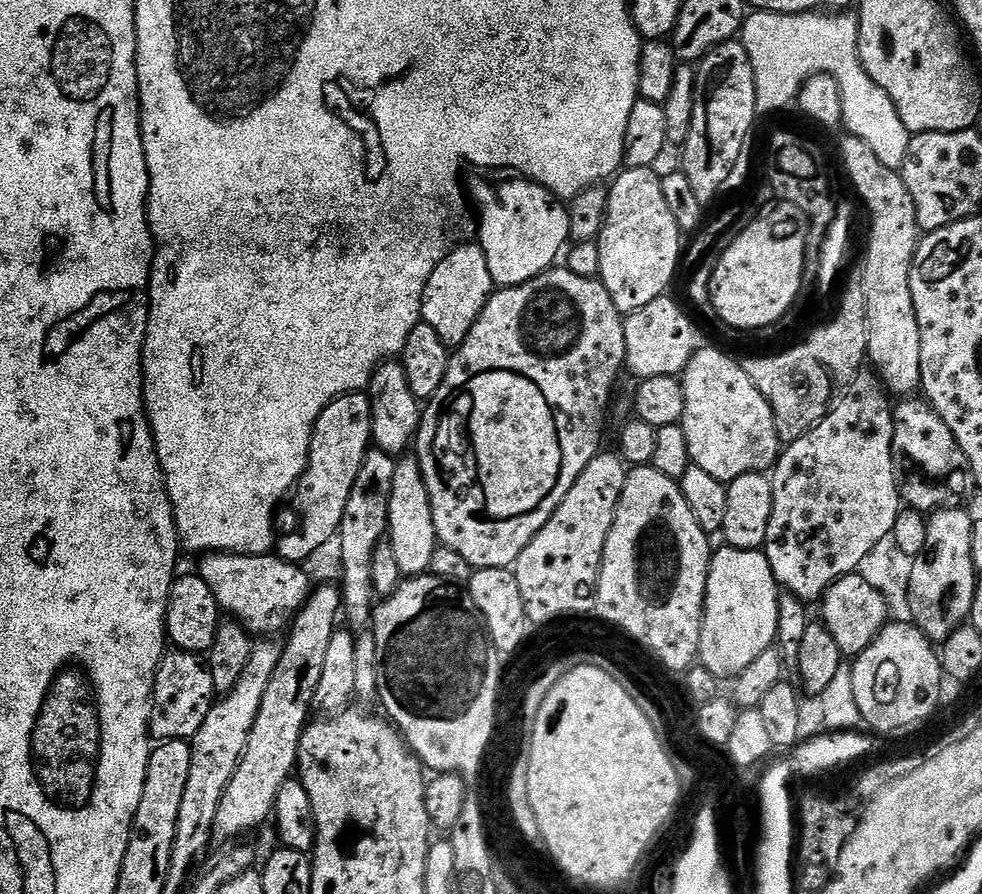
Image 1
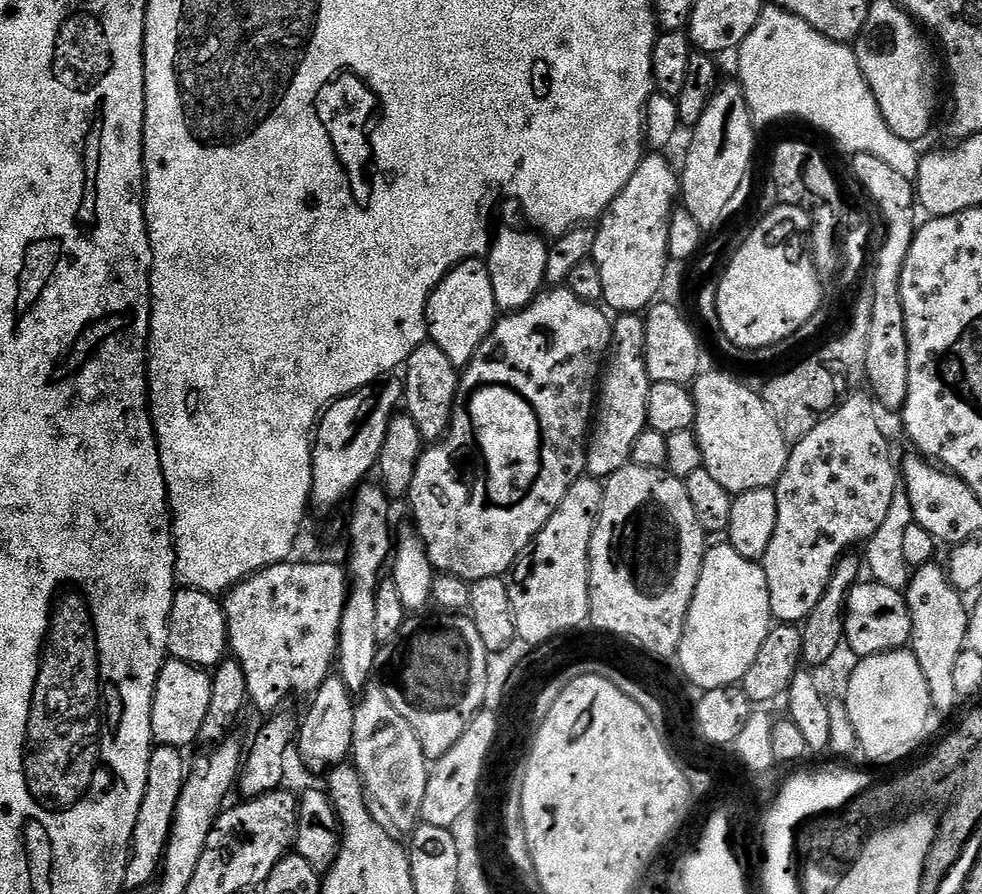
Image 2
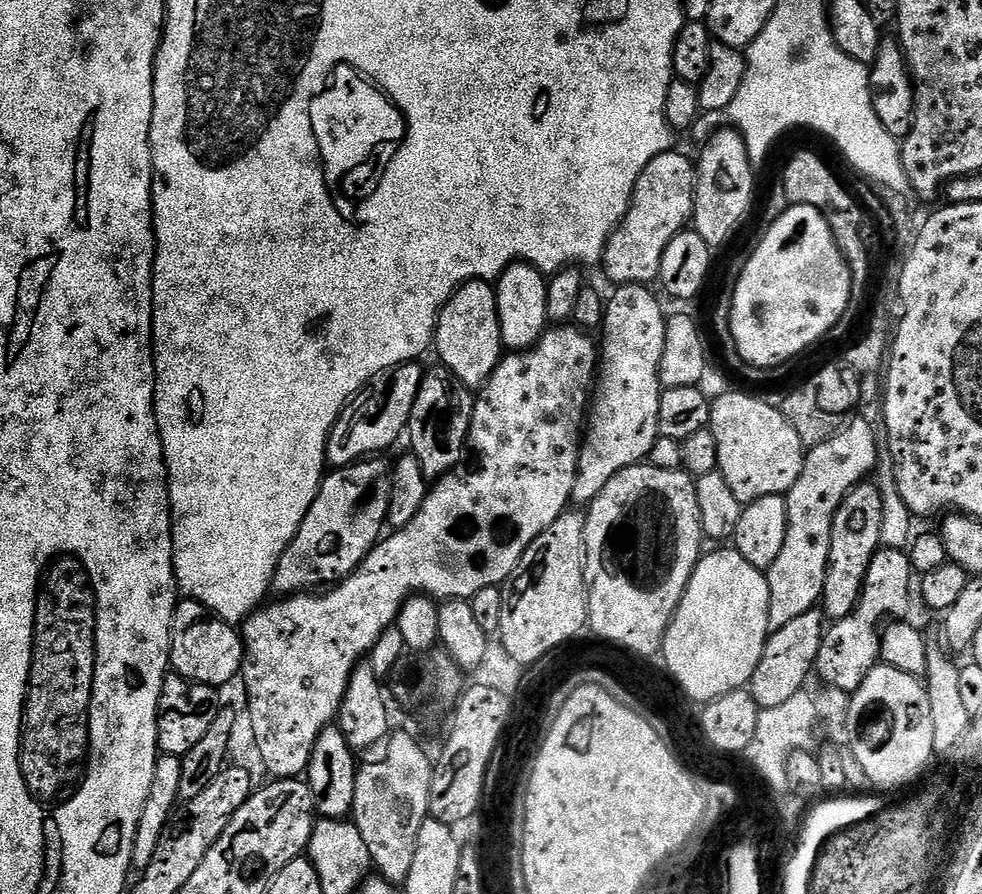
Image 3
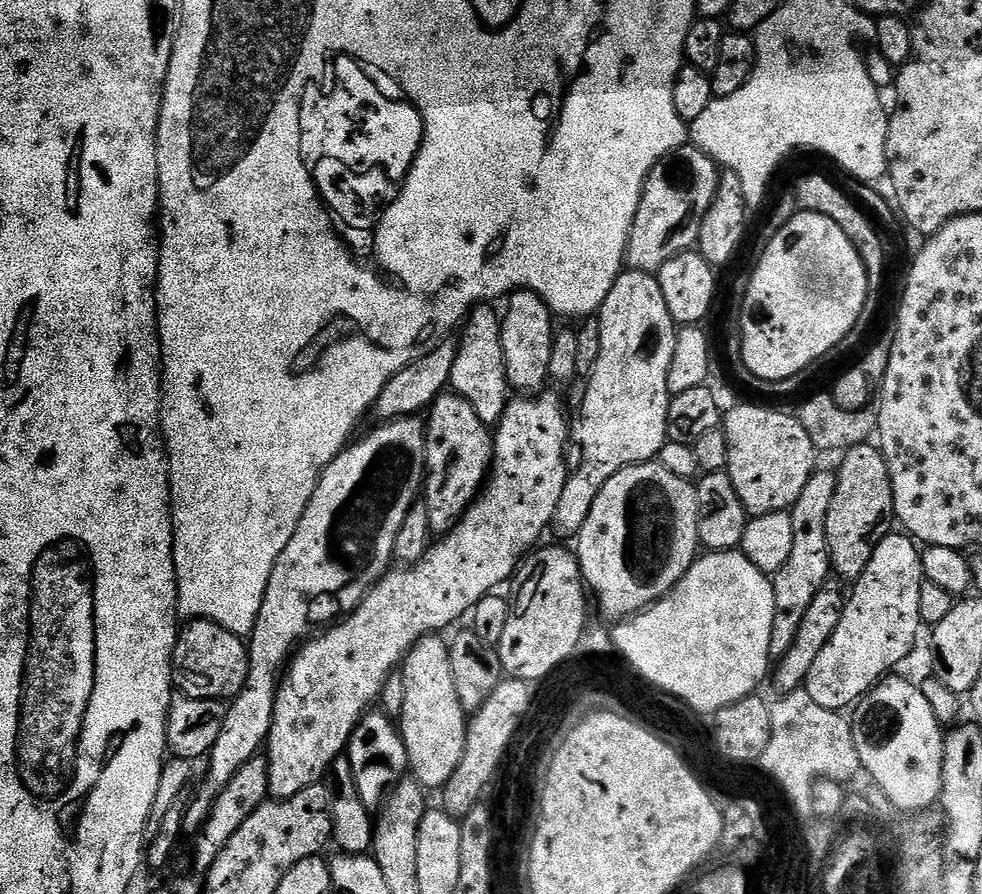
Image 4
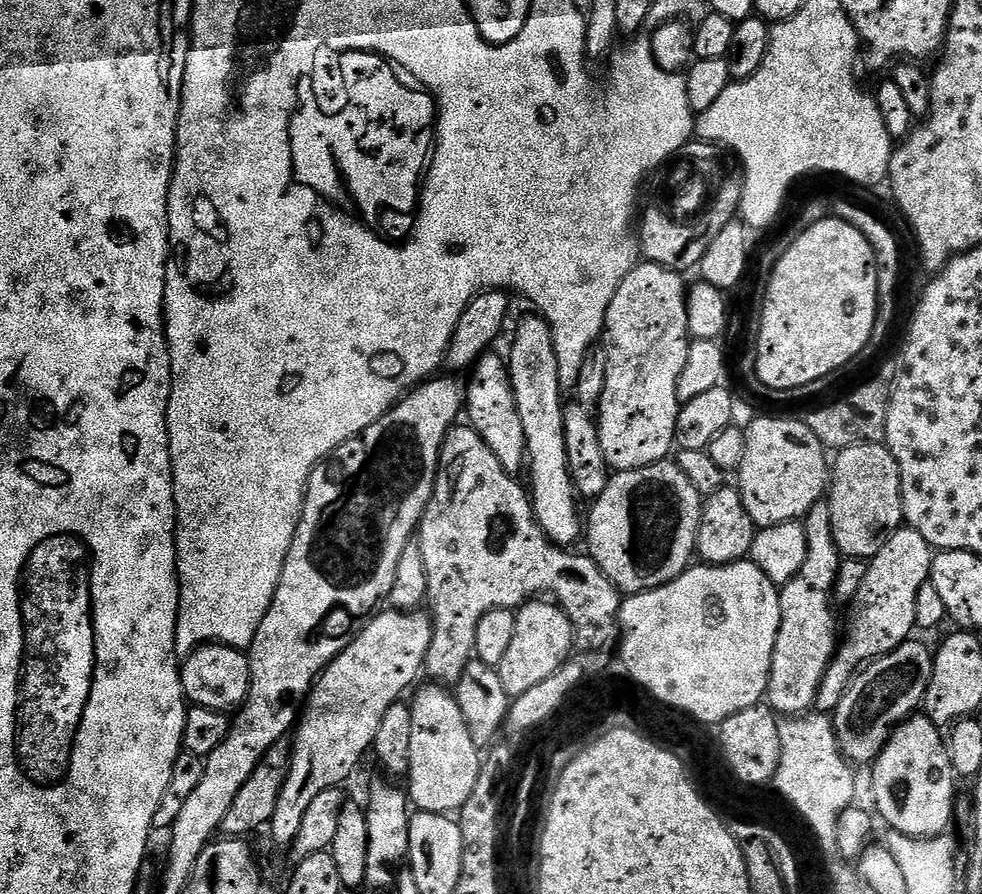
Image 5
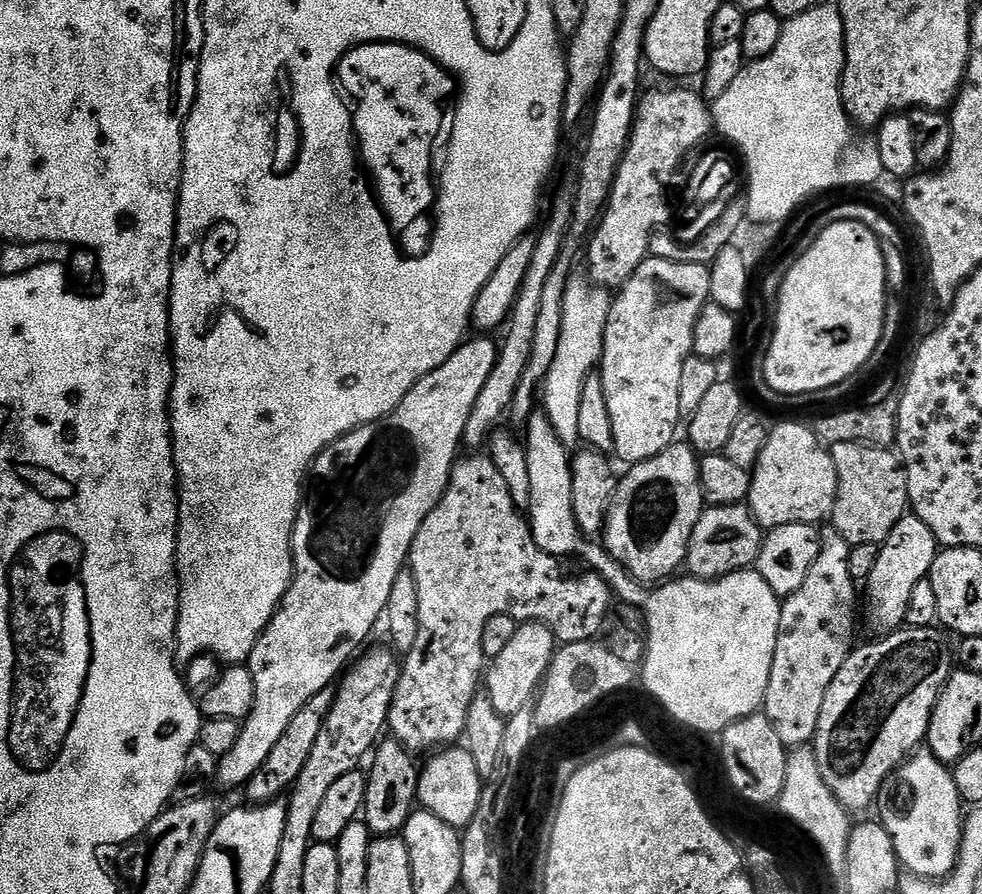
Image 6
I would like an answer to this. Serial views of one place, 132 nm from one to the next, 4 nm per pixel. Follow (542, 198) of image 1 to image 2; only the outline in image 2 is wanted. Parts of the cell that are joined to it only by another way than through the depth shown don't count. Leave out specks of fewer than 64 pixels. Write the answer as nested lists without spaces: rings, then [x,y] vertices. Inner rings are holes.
[[[504,228],[495,235],[492,247],[486,257],[494,287],[496,307],[509,313],[525,308],[545,285],[546,258],[549,245],[535,231]]]

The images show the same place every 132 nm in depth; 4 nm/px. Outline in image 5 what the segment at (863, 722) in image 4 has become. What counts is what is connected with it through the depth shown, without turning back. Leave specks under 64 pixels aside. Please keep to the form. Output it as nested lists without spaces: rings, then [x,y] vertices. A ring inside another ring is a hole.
[[[913,714],[903,720],[892,732],[892,736],[871,765],[872,796],[876,799],[875,811],[885,820],[893,832],[900,832],[909,837],[933,837],[949,831],[948,823],[953,823],[954,809],[958,803],[956,783],[958,777],[950,762],[950,754],[945,737],[940,736],[941,729],[929,716]]]

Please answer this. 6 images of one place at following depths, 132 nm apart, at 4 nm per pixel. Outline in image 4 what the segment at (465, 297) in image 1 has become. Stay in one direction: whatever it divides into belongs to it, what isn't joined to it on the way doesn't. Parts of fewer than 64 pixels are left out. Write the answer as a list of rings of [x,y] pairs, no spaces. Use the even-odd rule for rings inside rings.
[[[491,303],[477,304],[463,321],[450,381],[451,391],[470,402],[470,406],[474,406],[474,414],[478,414],[478,418],[489,426],[500,423],[504,407],[510,399],[506,362],[503,360],[502,316],[499,311],[496,313],[492,308],[495,307]]]

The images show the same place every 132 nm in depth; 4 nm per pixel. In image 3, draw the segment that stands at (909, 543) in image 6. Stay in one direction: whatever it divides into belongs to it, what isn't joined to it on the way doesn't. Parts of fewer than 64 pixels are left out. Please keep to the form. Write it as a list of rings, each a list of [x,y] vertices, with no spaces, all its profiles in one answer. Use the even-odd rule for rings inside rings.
[[[881,547],[874,553],[869,569],[866,570],[864,587],[856,609],[848,617],[835,621],[825,631],[824,641],[818,650],[815,675],[821,676],[829,688],[837,688],[847,694],[856,692],[858,686],[862,686],[866,674],[870,674],[870,670],[880,660],[882,625],[907,617],[904,615],[912,604],[912,596],[914,600],[914,573],[907,551]]]

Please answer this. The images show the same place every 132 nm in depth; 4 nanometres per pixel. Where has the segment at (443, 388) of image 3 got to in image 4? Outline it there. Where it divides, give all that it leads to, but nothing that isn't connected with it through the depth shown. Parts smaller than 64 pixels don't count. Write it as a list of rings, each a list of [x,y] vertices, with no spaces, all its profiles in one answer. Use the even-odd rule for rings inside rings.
[[[448,390],[443,394],[437,396],[434,403],[427,409],[426,412],[426,431],[424,434],[424,483],[422,485],[422,500],[426,506],[426,510],[430,514],[430,526],[433,533],[443,534],[464,515],[468,505],[476,499],[478,493],[481,491],[482,485],[485,483],[486,477],[489,475],[492,467],[492,442],[494,436],[490,431],[489,425],[484,424],[479,418],[478,414],[474,414],[474,406],[470,406],[470,402],[466,402],[461,396],[457,396],[455,392]]]

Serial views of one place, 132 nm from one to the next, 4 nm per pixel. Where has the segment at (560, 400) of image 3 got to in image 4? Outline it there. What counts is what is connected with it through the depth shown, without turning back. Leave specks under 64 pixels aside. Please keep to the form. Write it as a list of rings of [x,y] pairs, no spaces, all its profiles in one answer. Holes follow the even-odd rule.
[[[549,390],[541,391],[539,394],[533,395],[531,398],[520,398],[524,400],[509,399],[508,404],[504,407],[504,413],[500,419],[500,423],[495,425],[494,439],[492,442],[492,467],[490,475],[487,477],[486,483],[483,485],[482,491],[477,495],[476,499],[468,505],[468,509],[464,515],[439,537],[437,542],[429,543],[428,548],[424,551],[416,564],[400,566],[395,570],[389,570],[384,576],[376,581],[368,590],[367,596],[354,609],[353,612],[347,613],[343,617],[344,620],[333,623],[327,629],[325,636],[317,635],[315,638],[309,639],[307,642],[299,645],[298,651],[293,655],[290,663],[286,668],[286,675],[281,679],[276,689],[276,701],[274,702],[272,725],[270,726],[270,734],[266,741],[266,755],[268,758],[268,794],[271,799],[285,800],[286,798],[294,798],[294,794],[298,794],[302,790],[306,790],[306,786],[314,786],[321,783],[327,777],[328,768],[334,762],[334,758],[345,755],[348,747],[348,739],[354,730],[354,726],[358,726],[358,722],[364,717],[365,712],[369,711],[379,701],[380,691],[386,682],[389,674],[397,671],[401,667],[402,661],[423,636],[439,633],[440,628],[448,628],[455,622],[459,616],[467,617],[471,613],[472,608],[480,601],[483,596],[495,593],[496,588],[503,580],[508,580],[519,569],[523,559],[529,552],[537,547],[539,538],[543,532],[549,531],[552,519],[554,518],[554,510],[558,510],[558,498],[562,498],[562,490],[566,486],[570,475],[569,465],[564,465],[564,451],[568,448],[568,416],[564,413],[564,404]]]

